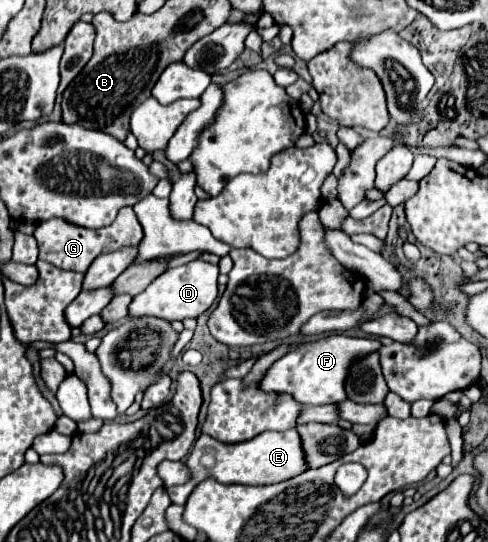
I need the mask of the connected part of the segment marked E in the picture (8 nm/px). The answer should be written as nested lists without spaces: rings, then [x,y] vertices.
[[[288,429],[284,433],[268,431],[266,435],[258,435],[256,439],[250,439],[248,443],[238,443],[236,447],[228,447],[226,443],[220,443],[208,435],[200,435],[198,441],[194,443],[192,453],[188,455],[186,465],[192,473],[192,479],[184,485],[166,489],[172,503],[176,503],[176,505],[186,505],[194,487],[210,475],[216,477],[220,483],[226,483],[226,485],[228,483],[270,485],[270,483],[280,483],[280,481],[292,479],[292,477],[296,477],[308,469],[304,449],[302,449],[302,439],[300,439],[296,429]]]

